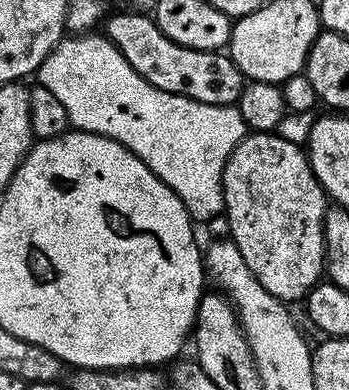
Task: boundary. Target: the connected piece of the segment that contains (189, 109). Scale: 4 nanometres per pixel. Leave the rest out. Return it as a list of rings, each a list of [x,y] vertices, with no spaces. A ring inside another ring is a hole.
[[[97,32],[64,37],[44,58],[37,80],[62,101],[74,129],[115,139],[139,156],[183,200],[189,217],[195,222],[211,220],[224,211],[222,178],[226,162],[249,132],[236,105],[207,105],[157,88],[131,68],[109,38]]]

